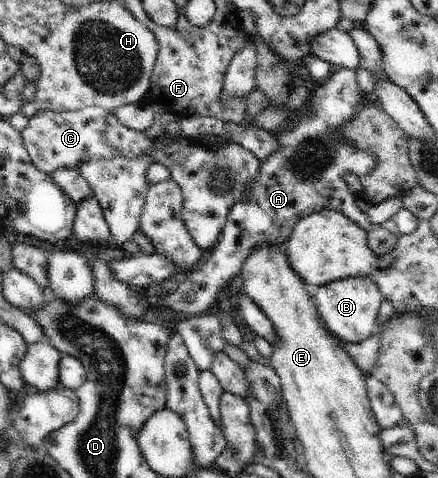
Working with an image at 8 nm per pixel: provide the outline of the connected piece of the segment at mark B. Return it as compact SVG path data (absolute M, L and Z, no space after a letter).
M350 277L317 287L314 303L321 320L332 334L344 343L358 344L374 334L383 299L372 277Z

